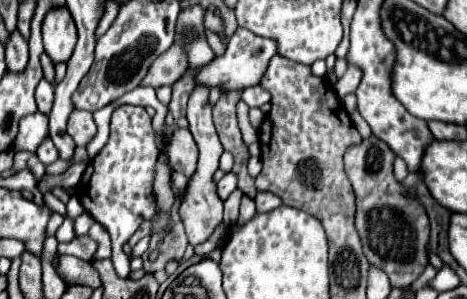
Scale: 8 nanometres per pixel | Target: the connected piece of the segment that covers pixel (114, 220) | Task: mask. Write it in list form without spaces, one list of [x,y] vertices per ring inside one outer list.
[[[120,106],[112,114],[110,138],[100,154],[90,160],[80,184],[78,198],[86,212],[100,222],[112,238],[112,264],[120,278],[130,274],[130,260],[124,254],[124,244],[138,230],[144,220],[150,220],[156,210],[154,184],[154,164],[158,160],[158,150],[154,144],[152,118],[142,106]]]

